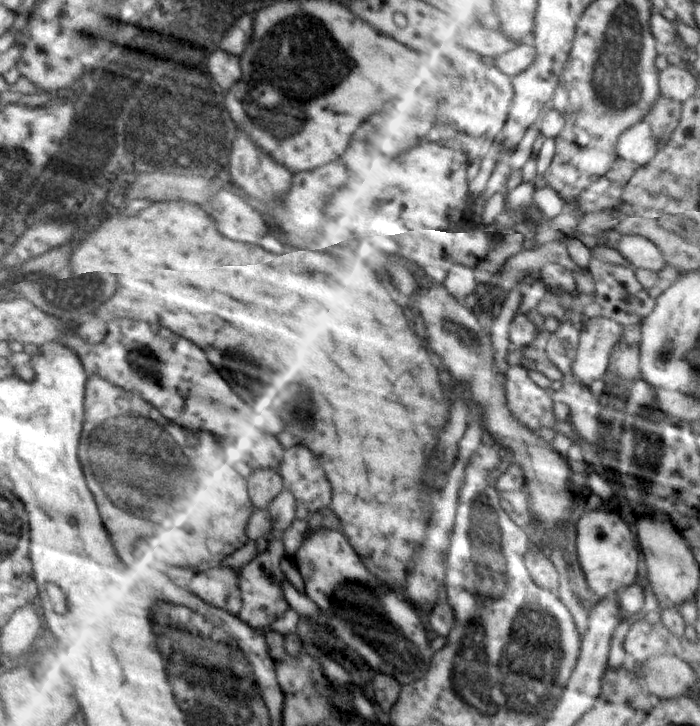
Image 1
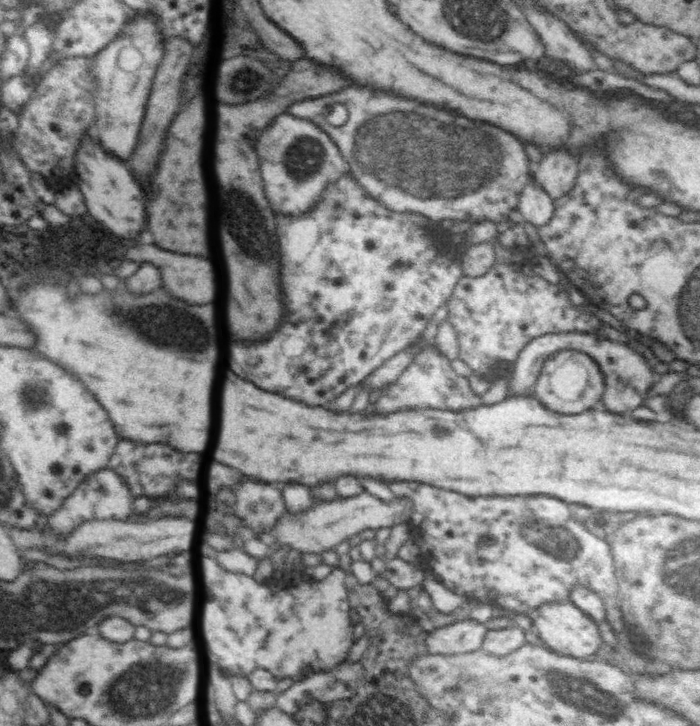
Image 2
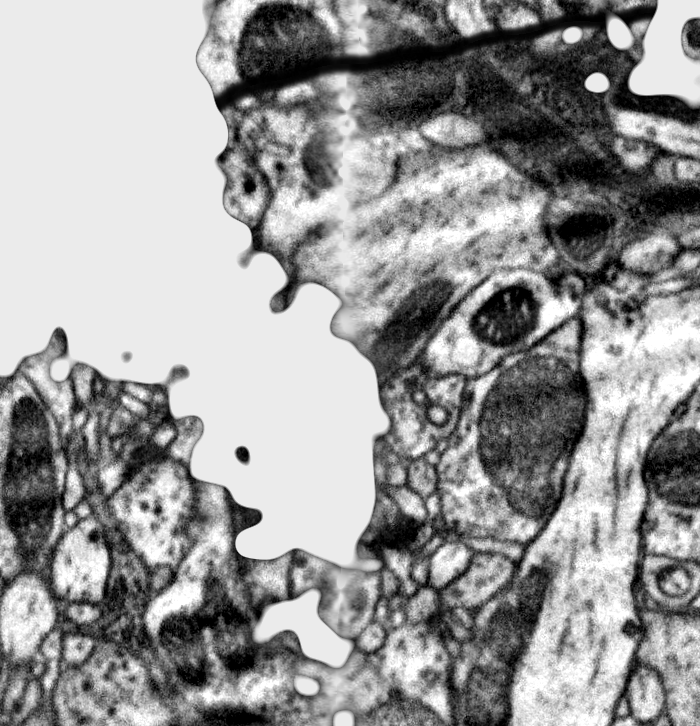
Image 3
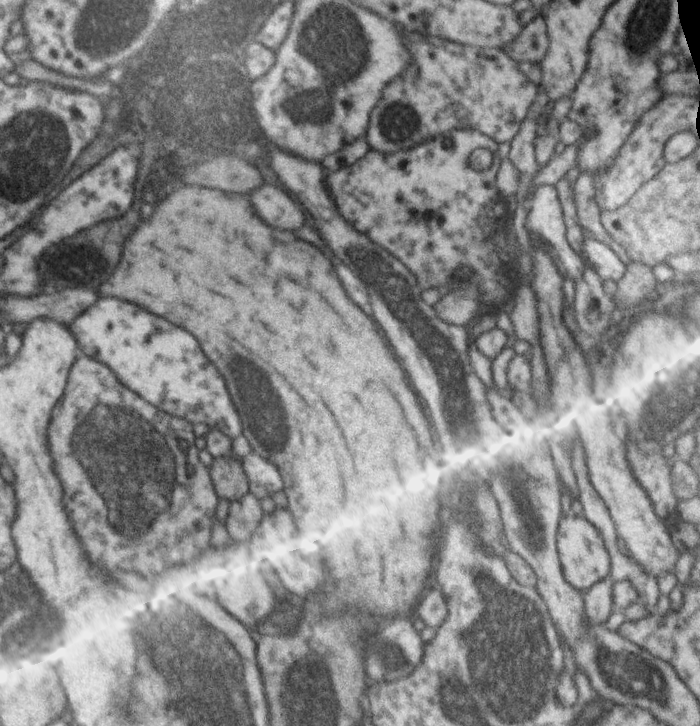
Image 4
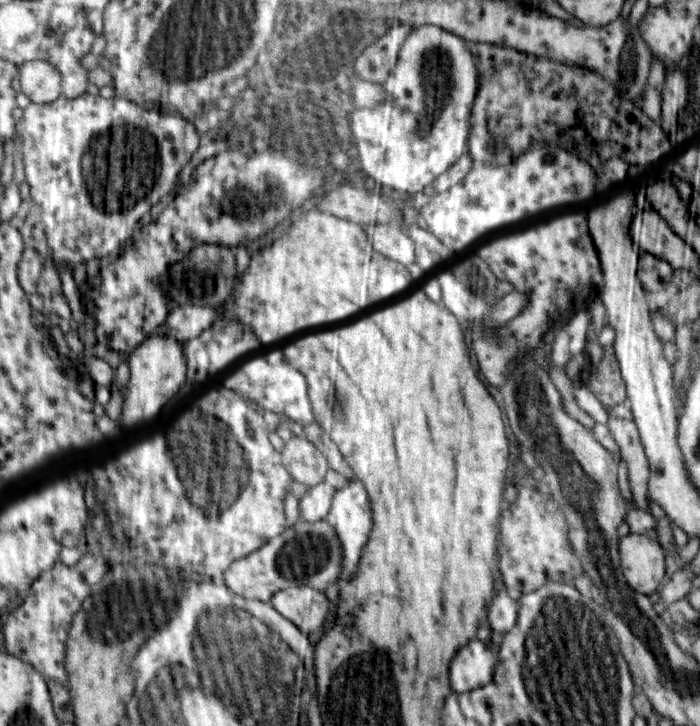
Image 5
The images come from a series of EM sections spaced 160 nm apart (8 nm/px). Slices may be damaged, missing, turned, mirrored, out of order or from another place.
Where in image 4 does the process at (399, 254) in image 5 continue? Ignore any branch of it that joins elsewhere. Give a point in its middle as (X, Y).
(274, 207)

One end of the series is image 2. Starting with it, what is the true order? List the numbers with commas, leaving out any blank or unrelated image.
2, 3, 1, 4, 5

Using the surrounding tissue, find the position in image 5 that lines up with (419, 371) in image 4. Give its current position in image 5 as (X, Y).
(492, 361)

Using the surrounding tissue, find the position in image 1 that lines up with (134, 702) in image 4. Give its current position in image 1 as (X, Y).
(160, 714)

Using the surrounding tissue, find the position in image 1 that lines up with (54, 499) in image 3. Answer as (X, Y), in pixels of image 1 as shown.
(627, 487)

